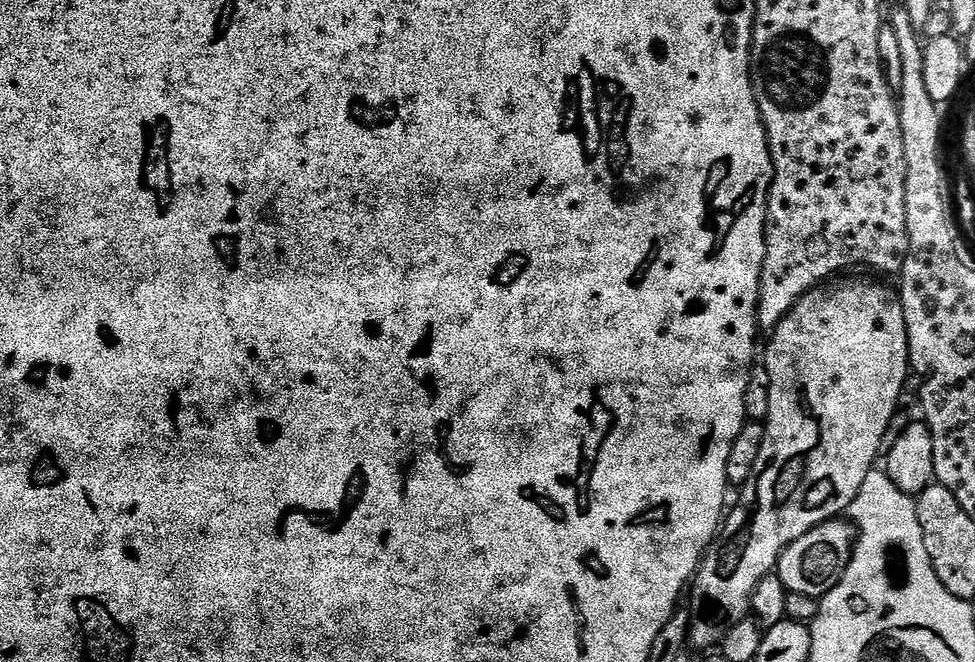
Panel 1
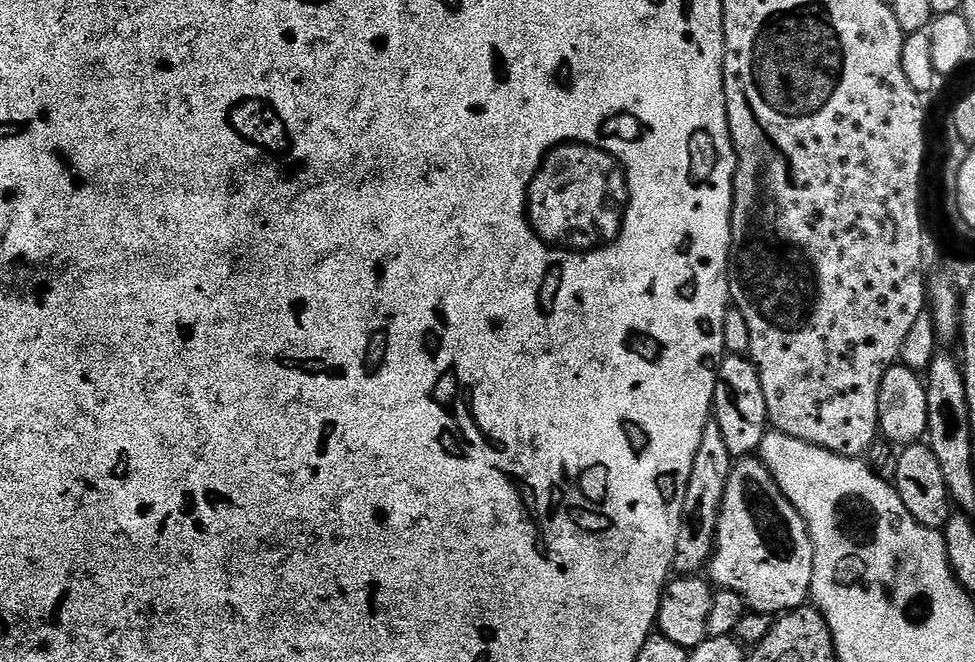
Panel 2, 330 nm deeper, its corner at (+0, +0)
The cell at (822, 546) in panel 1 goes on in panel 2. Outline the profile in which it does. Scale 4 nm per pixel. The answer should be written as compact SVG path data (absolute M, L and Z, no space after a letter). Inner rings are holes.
M740 458L732 465L732 473L726 482L726 494L722 498L716 550L710 561L711 583L717 589L734 590L753 612L783 614L809 603L814 574L814 546L804 516L788 501L786 494L774 482L772 471L758 458Z

